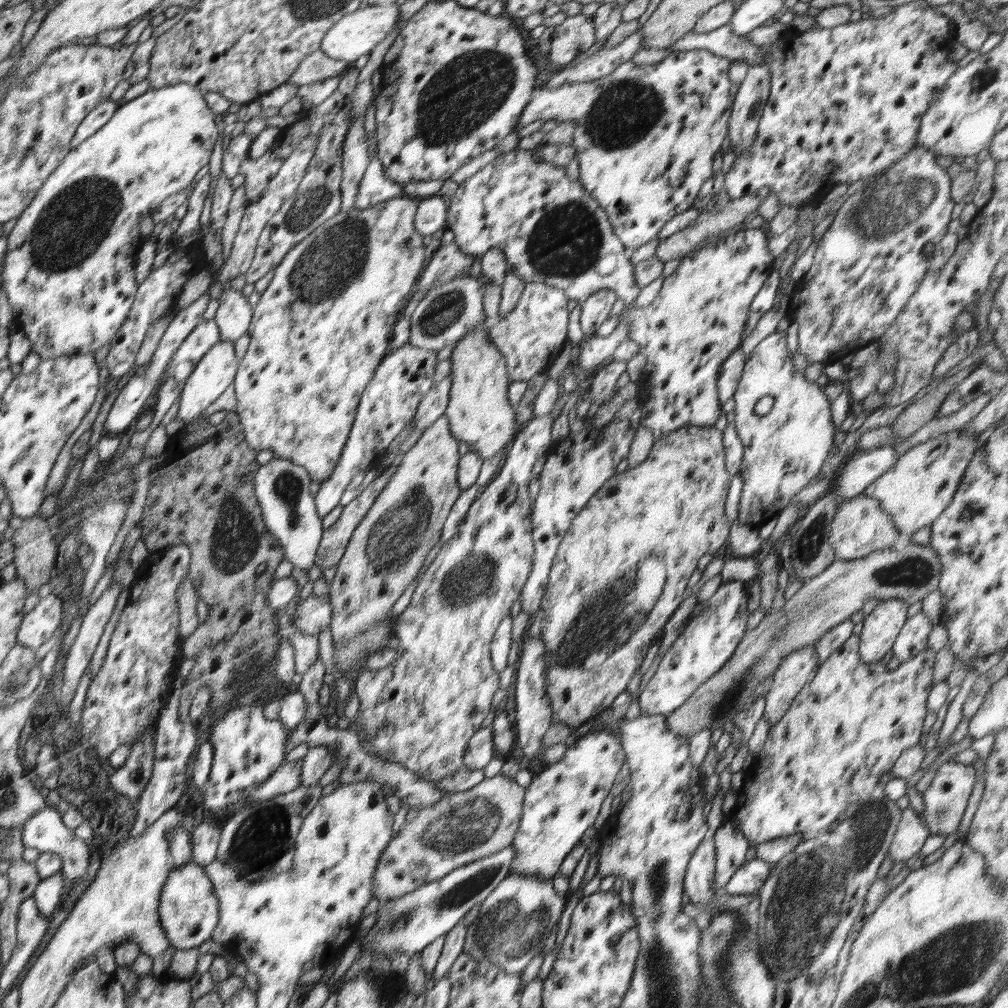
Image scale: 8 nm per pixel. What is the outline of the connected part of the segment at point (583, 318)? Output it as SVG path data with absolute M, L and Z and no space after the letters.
M602 289L588 296L582 304L582 314L580 314L580 326L584 339L593 335L598 328L609 318L616 294L612 290Z

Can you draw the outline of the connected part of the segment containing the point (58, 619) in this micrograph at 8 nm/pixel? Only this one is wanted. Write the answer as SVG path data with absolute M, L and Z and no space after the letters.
M46 590L24 619L17 643L33 650L38 649L61 626L62 620L62 599Z

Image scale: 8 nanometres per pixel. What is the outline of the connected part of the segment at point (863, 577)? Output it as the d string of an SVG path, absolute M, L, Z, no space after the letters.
M905 543L875 550L859 559L840 559L828 565L818 576L805 580L797 593L779 608L767 614L754 629L748 629L730 660L701 684L682 706L666 717L668 731L686 738L703 729L723 729L742 710L748 710L760 689L785 656L812 646L831 628L861 610L868 600L902 599L908 606L939 590L941 564L939 554L926 545Z

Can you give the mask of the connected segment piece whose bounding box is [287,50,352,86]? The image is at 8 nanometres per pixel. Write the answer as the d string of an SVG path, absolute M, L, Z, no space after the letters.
M318 50L300 62L296 70L288 77L287 82L298 86L312 84L325 78L340 76L351 65L342 60L330 59L324 55L324 52Z

